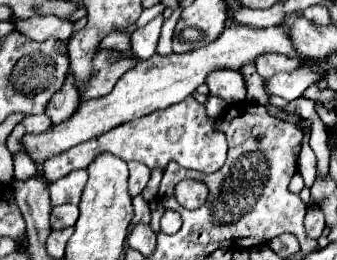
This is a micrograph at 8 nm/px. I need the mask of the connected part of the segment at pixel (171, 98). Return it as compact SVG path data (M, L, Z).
M232 24L226 28L212 44L186 52L186 54L170 54L170 56L160 56L154 54L148 60L140 60L138 66L128 70L114 86L114 90L102 98L96 100L86 100L82 106L62 124L52 126L50 132L38 134L38 136L26 136L24 138L24 150L26 154L38 164L44 162L46 158L52 158L80 142L86 142L94 136L100 136L108 132L110 128L116 128L118 124L130 122L132 118L146 116L154 110L168 108L186 96L190 96L200 84L206 82L208 74L212 70L238 70L246 66L248 62L256 62L262 54L286 54L290 58L298 58L298 52L294 50L294 44L290 40L290 28L284 24L270 26L270 28L254 28L254 26L244 26L244 24Z

